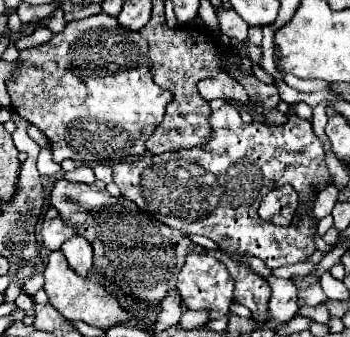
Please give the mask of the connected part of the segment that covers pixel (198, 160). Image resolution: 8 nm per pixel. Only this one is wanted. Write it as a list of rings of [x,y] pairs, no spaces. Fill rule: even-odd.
[[[225,105],[219,111],[211,115],[211,127],[213,137],[193,149],[181,149],[161,155],[143,155],[119,161],[113,165],[113,183],[121,189],[121,195],[131,199],[141,211],[153,215],[157,221],[183,231],[185,235],[205,235],[211,241],[215,241],[223,253],[233,257],[235,261],[241,261],[239,255],[249,253],[265,261],[267,267],[281,267],[289,263],[305,261],[315,251],[313,241],[313,215],[305,215],[299,227],[277,227],[261,221],[257,215],[259,201],[273,189],[291,183],[293,189],[297,189],[299,199],[305,201],[309,197],[315,197],[319,189],[323,189],[327,183],[331,183],[329,173],[325,169],[325,151],[321,141],[317,139],[313,125],[309,119],[301,119],[297,115],[291,115],[287,123],[283,125],[265,125],[265,123],[243,123],[237,109]]]

